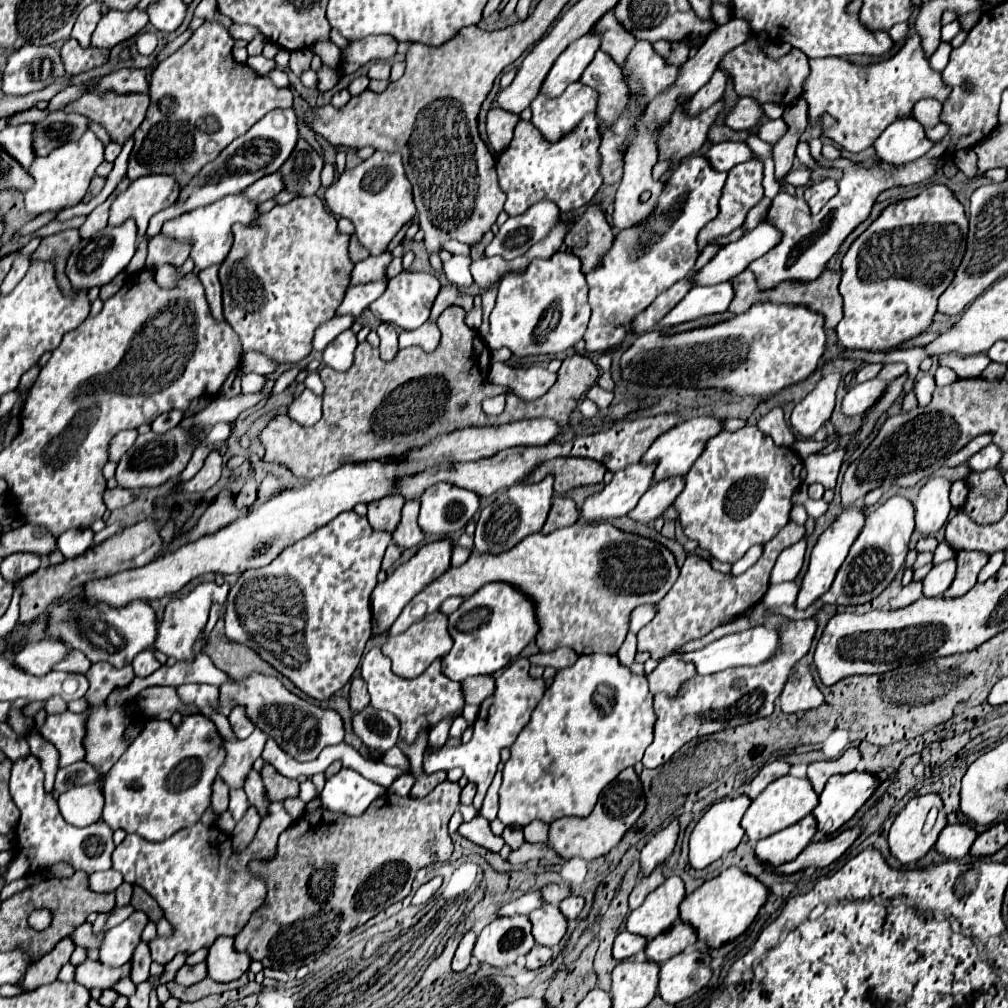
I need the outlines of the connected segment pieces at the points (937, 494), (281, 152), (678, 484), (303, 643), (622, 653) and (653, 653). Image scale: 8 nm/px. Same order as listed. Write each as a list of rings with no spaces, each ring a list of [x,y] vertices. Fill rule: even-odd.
[[[932,477],[918,495],[916,501],[916,529],[922,535],[936,533],[944,527],[950,513],[950,481],[944,477]]]
[[[288,109],[288,111],[270,111],[246,135],[234,139],[212,163],[204,165],[188,181],[188,185],[184,185],[180,189],[180,195],[178,195],[176,203],[172,203],[170,207],[162,209],[160,213],[156,213],[150,219],[146,235],[148,237],[158,235],[160,229],[162,229],[162,225],[168,219],[174,219],[174,217],[178,217],[182,213],[188,213],[188,211],[192,211],[196,207],[202,207],[202,205],[210,205],[210,203],[218,201],[224,195],[240,193],[246,187],[250,187],[254,181],[258,181],[258,179],[262,179],[262,177],[266,177],[270,173],[276,173],[284,165],[284,161],[290,157],[292,149],[296,147],[296,141],[298,141],[298,117],[296,117],[294,109]]]
[[[668,477],[658,483],[654,483],[638,501],[638,505],[628,513],[630,519],[638,523],[648,523],[658,519],[682,493],[684,489],[684,477]]]
[[[344,511],[268,567],[242,573],[228,593],[228,639],[254,649],[308,697],[332,697],[350,681],[372,635],[370,595],[390,541],[390,533],[374,531],[366,517]]]
[[[628,633],[628,635],[626,635],[626,641],[624,641],[624,645],[618,649],[616,657],[618,657],[618,661],[620,661],[624,667],[628,667],[632,673],[644,675],[644,665],[636,663],[636,661],[634,661],[634,655],[636,655],[636,635],[634,635],[634,633]]]
[[[790,521],[774,539],[770,539],[764,545],[762,557],[748,571],[744,571],[738,577],[718,573],[706,563],[706,559],[702,559],[698,555],[688,555],[674,587],[658,603],[656,617],[638,631],[638,651],[648,651],[652,659],[660,659],[688,641],[704,637],[714,627],[718,627],[722,621],[726,621],[730,617],[738,617],[744,611],[748,611],[750,607],[754,607],[758,601],[762,601],[764,593],[768,591],[770,571],[772,571],[780,551],[798,543],[804,535],[806,535],[804,525]]]

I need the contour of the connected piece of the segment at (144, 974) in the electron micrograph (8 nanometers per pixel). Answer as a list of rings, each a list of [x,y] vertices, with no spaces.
[[[143,941],[140,942],[135,949],[130,962],[132,963],[131,980],[136,984],[146,981],[150,976],[149,970],[152,963],[147,943],[144,943]]]

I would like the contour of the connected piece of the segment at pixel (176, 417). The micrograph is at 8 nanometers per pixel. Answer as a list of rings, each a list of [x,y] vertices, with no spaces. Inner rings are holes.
[[[182,411],[162,413],[162,415],[158,415],[158,417],[150,423],[150,427],[152,427],[152,431],[156,431],[156,433],[166,433],[168,429],[176,427],[176,425],[182,421],[182,417],[184,417],[184,413],[182,413]]]

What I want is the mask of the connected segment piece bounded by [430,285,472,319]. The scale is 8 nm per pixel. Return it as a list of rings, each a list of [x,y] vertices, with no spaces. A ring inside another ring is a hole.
[[[446,285],[446,287],[440,291],[438,299],[436,299],[436,307],[432,307],[430,319],[438,319],[440,313],[444,311],[444,307],[452,307],[452,305],[458,305],[458,307],[462,307],[464,311],[470,311],[470,309],[472,309],[472,295],[468,295],[468,293],[460,291],[460,289],[456,289],[454,285]]]

